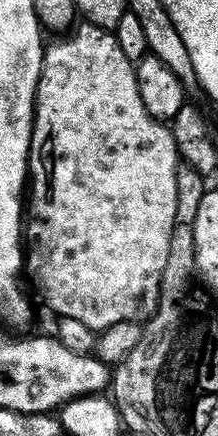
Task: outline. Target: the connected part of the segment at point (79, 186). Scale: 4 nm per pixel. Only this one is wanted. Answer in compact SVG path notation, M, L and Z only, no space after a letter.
M79 22L74 25L64 35L64 40L55 40L46 45L43 49L43 65L40 68L39 81L37 82L37 90L35 91L35 121L33 122L33 130L31 131L31 149L27 155L27 171L29 173L29 195L25 200L25 268L35 279L35 284L39 287L39 292L51 304L59 304L57 310L59 316L69 316L78 318L79 321L85 322L85 326L96 330L102 330L114 323L119 323L122 320L138 321L140 318L147 318L155 312L156 308L161 303L159 291L163 288L163 275L169 272L173 264L171 253L171 239L174 232L174 216L177 214L177 170L181 163L179 159L179 151L175 149L173 142L173 134L170 127L164 121L155 120L149 110L145 110L145 106L141 102L141 93L137 91L137 78L135 77L135 64L129 58L125 58L125 54L121 51L121 46L117 46L117 38L114 31L106 28L98 28L86 22Z

